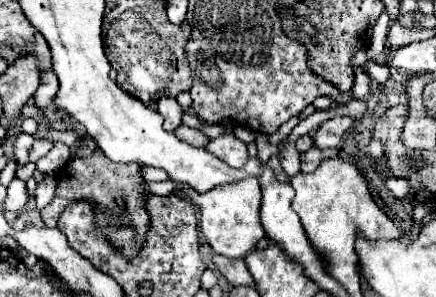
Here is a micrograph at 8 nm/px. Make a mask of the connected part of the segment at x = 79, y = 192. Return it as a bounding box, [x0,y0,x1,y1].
[42,149,152,259]

